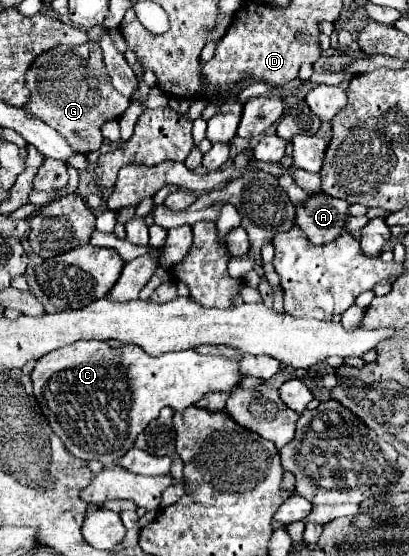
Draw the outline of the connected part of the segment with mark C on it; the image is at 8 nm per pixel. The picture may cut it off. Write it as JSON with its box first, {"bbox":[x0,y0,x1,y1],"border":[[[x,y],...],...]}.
{"bbox":[32,341,242,465],"border":[[[76,341],[68,347],[56,349],[44,355],[32,371],[38,405],[42,407],[42,413],[46,415],[54,433],[64,441],[66,449],[78,459],[96,459],[104,465],[118,463],[120,457],[134,445],[136,435],[142,433],[146,425],[158,417],[162,407],[182,411],[200,401],[206,393],[230,393],[232,389],[240,387],[242,379],[240,359],[236,357],[198,355],[193,349],[150,357],[136,345],[110,347],[102,345],[100,341]]]}

